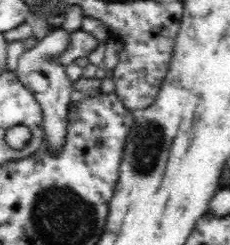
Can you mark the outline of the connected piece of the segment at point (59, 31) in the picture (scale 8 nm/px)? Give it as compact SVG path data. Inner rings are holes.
M62 25L53 28L52 31L38 40L38 44L30 50L25 50L18 58L17 75L19 82L33 93L35 99L39 102L43 113L42 123L44 131L44 147L52 153L60 153L66 134L68 134L68 106L75 91L72 88L73 82L68 79L64 71L64 64L57 62L59 54L68 46L71 33L67 33Z

